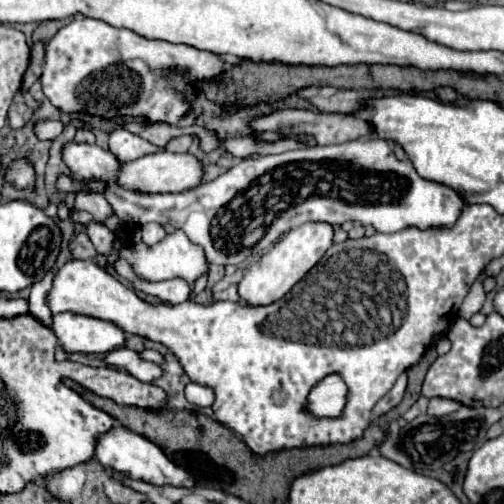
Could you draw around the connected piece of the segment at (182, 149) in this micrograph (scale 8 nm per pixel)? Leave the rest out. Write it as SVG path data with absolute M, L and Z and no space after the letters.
M184 135L184 137L178 137L178 139L172 139L168 145L166 145L166 151L172 151L172 153L186 153L188 147L192 143L192 135Z

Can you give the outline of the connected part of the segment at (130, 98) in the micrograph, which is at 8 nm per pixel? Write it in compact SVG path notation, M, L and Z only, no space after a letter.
M74 17L74 21L62 27L46 45L46 65L40 81L50 103L68 115L88 113L108 121L118 117L144 117L148 123L176 125L196 99L196 81L214 77L220 69L224 69L224 61L214 53L168 41L148 41L130 29L116 29L88 17Z

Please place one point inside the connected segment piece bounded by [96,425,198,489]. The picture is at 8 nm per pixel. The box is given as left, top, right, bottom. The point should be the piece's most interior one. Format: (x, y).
(120, 450)

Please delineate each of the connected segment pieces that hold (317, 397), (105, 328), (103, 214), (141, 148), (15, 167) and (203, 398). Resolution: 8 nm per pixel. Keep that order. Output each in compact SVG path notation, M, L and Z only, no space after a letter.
M328 373L328 377L322 377L306 397L306 409L314 417L342 417L346 403L348 385L344 385L340 373Z
M76 313L52 315L52 331L66 353L108 353L126 341L116 325Z
M78 193L74 207L88 211L98 223L102 223L108 215L112 215L112 207L100 193Z
M116 129L110 133L110 139L108 139L108 145L110 145L110 151L120 159L120 161L132 161L132 159L138 159L142 155L148 155L148 153L154 153L158 151L156 145L152 145L150 141L142 139L140 135L134 135L126 129Z
M12 161L6 167L6 181L18 189L32 189L34 187L34 169L28 161Z
M188 383L184 391L186 391L186 399L198 407L206 407L212 403L212 393L202 395L202 385L198 385L198 383Z

